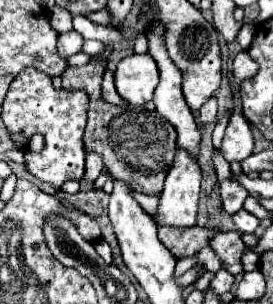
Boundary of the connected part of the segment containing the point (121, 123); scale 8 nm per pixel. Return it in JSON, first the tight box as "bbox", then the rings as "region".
{"bbox":[63,53,177,195],"region":[[[109,53],[93,57],[83,67],[69,67],[63,73],[63,89],[83,89],[89,95],[89,121],[83,135],[87,151],[103,155],[103,163],[109,167],[111,175],[119,181],[127,181],[133,191],[145,195],[161,195],[163,181],[175,161],[177,153],[177,133],[175,127],[163,119],[157,111],[147,111],[145,107],[133,105],[111,105],[101,99],[101,81],[107,69]]]}

